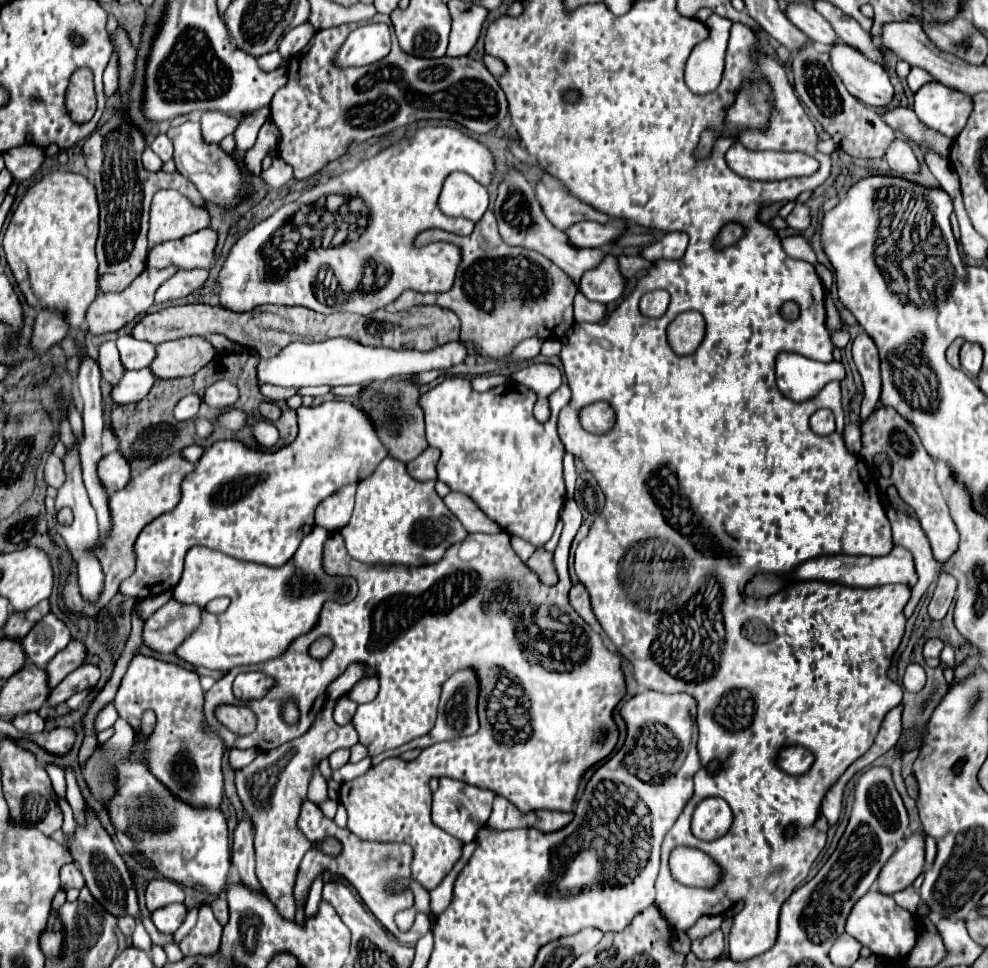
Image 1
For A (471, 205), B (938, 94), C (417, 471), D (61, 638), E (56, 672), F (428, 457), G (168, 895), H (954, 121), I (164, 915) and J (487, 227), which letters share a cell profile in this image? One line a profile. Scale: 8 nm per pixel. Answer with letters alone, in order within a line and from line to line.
A
B H
C F
D
E
G
I
J

